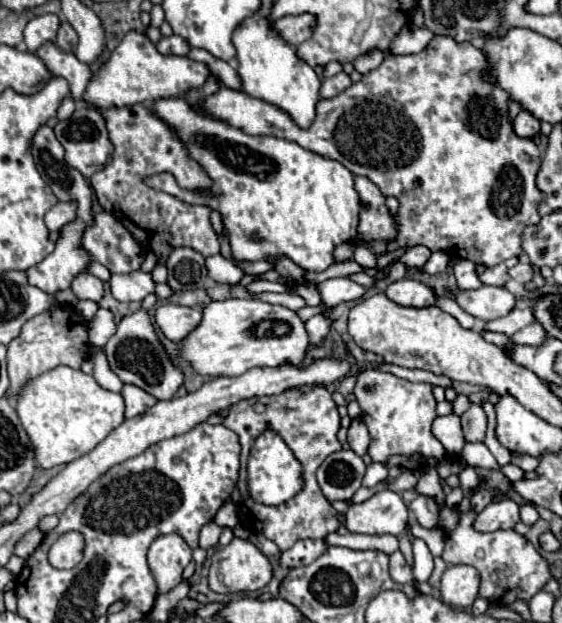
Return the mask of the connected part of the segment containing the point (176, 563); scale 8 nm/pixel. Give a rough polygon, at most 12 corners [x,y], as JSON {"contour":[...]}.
{"contour":[[177,533],[151,543],[147,563],[158,593],[181,583],[191,549]]}

